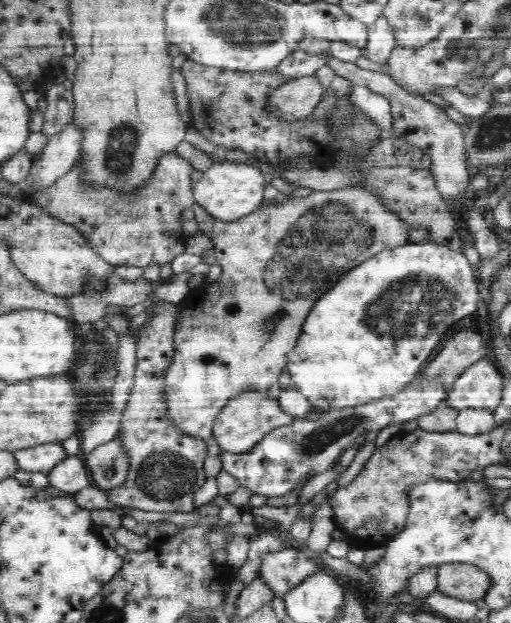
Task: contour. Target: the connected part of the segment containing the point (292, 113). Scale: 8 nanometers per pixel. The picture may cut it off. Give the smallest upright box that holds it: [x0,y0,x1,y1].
[272,75,324,118]

